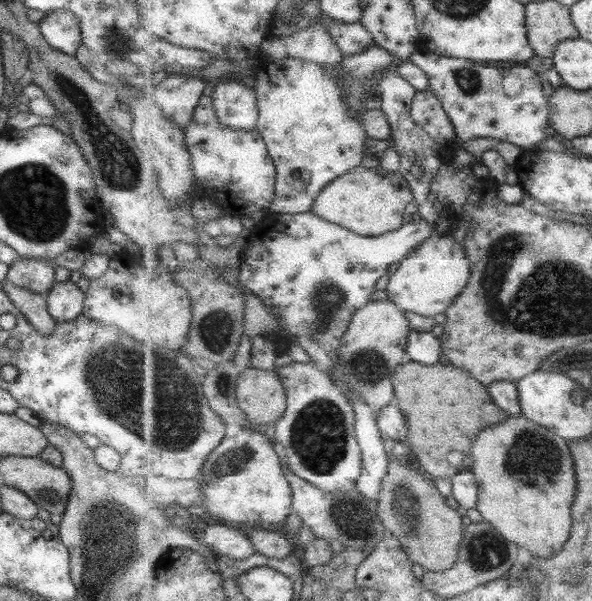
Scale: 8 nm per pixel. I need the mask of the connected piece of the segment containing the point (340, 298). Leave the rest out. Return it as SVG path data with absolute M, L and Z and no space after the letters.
M312 212L268 213L258 224L247 229L248 247L242 255L239 281L262 299L270 312L278 314L280 330L284 330L313 360L312 364L328 374L336 366L336 356L345 343L346 332L354 315L370 303L380 277L388 273L388 265L400 263L419 245L433 236L434 230L425 220L409 221L400 229L381 236L368 237L346 229Z

